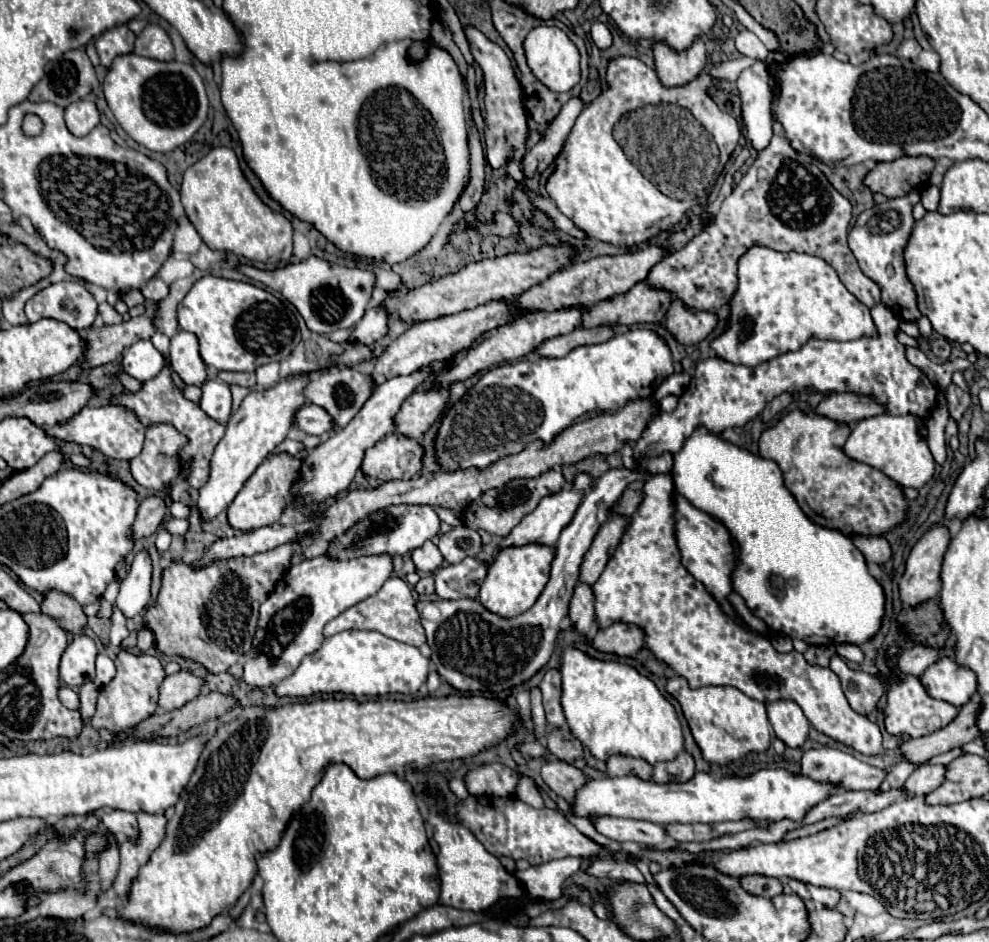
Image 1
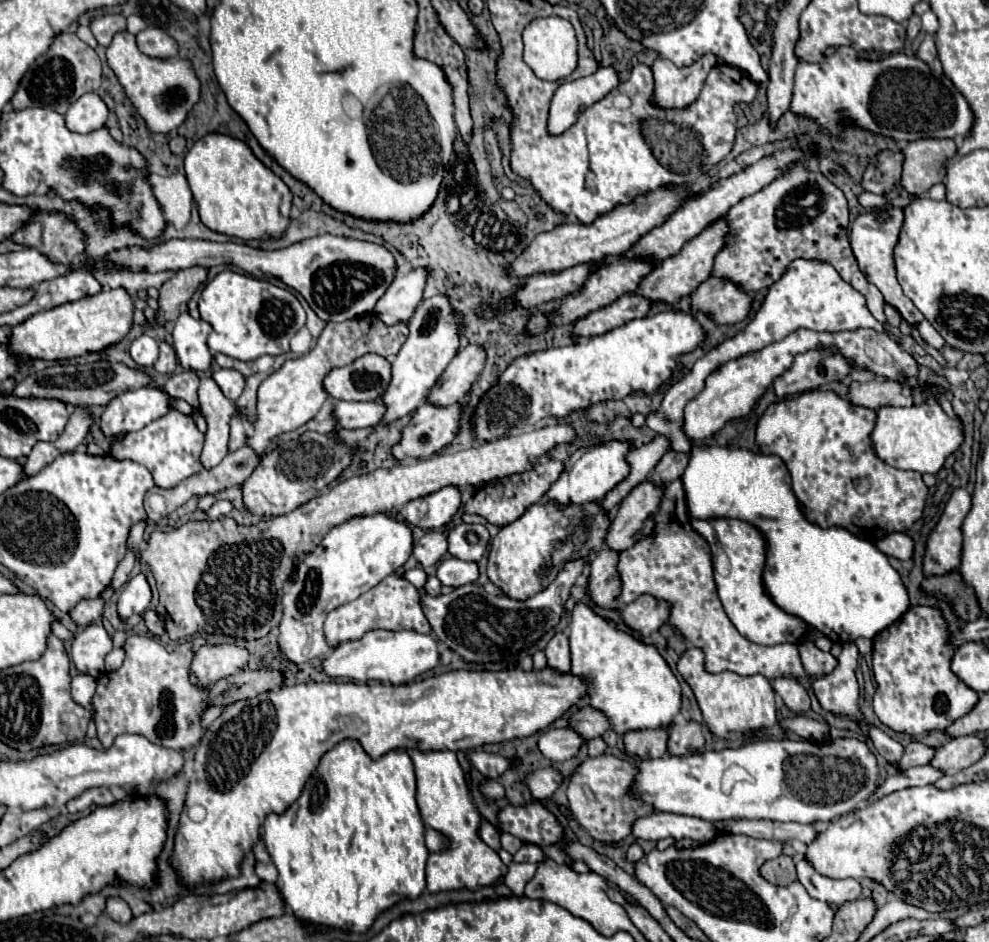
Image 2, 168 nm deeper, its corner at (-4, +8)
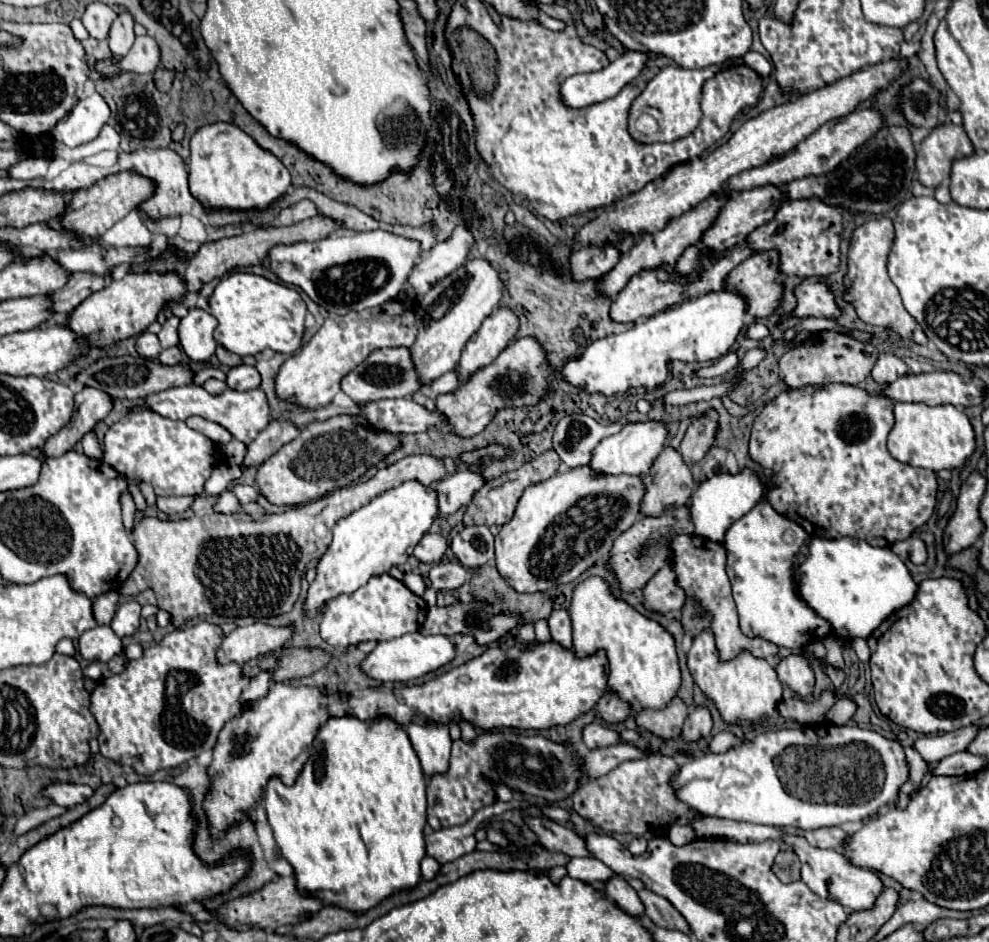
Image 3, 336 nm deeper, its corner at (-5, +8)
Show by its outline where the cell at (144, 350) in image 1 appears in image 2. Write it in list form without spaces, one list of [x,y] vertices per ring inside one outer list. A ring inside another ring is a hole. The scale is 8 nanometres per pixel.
[[[142,335],[132,341],[130,355],[140,367],[152,367],[158,359],[158,343],[150,335]]]

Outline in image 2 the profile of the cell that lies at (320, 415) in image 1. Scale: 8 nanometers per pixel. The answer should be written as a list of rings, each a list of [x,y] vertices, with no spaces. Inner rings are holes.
[[[336,401],[332,407],[332,417],[342,429],[376,427],[382,415],[384,415],[384,407],[376,401],[368,401],[368,403]]]

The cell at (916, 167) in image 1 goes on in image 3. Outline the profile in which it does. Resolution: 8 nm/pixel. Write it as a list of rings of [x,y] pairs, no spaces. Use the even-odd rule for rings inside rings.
[[[943,123],[943,127],[935,127],[919,147],[917,179],[927,187],[937,187],[945,179],[945,175],[949,179],[951,165],[955,163],[955,159],[973,153],[973,143],[971,139],[967,139],[963,125]]]

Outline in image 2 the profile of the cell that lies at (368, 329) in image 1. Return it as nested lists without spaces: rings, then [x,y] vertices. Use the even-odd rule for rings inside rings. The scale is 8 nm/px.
[[[416,269],[402,277],[396,277],[374,307],[378,319],[382,319],[382,323],[386,325],[406,323],[422,299],[424,283],[426,269]]]

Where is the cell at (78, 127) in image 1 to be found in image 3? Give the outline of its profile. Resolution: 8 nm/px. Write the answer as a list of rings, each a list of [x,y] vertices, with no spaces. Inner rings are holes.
[[[91,93],[89,97],[81,99],[71,117],[63,123],[57,123],[53,129],[53,139],[61,141],[69,147],[77,147],[83,143],[93,141],[101,127],[107,123],[109,119],[109,107],[103,101],[103,97],[99,93]]]

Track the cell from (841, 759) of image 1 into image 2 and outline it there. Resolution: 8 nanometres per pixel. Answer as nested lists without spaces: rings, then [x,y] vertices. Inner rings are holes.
[[[910,743],[904,749],[902,759],[898,763],[892,763],[892,767],[894,769],[910,769],[910,767],[916,767],[916,765],[928,765],[932,757],[934,757],[932,747],[926,747],[922,743]]]

